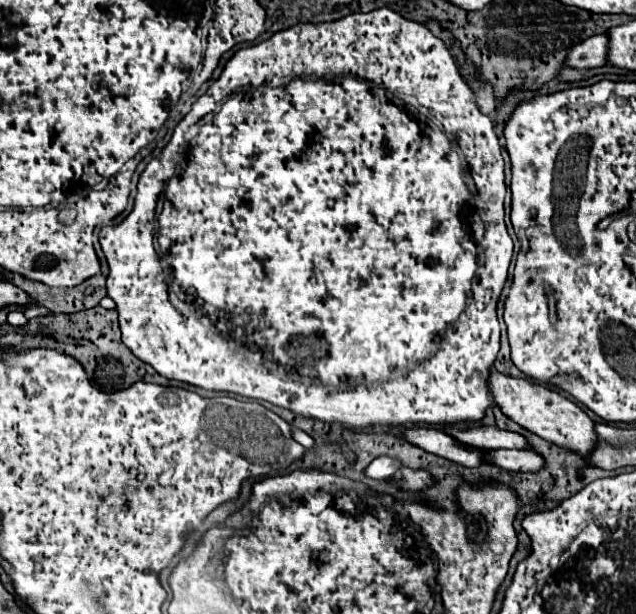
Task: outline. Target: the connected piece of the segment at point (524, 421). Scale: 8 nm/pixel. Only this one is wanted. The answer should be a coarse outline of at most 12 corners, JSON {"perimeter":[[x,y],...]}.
{"perimeter":[[491,369],[505,417],[585,457],[593,421],[543,385]]}

